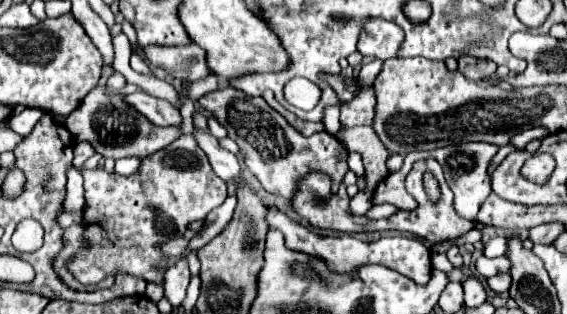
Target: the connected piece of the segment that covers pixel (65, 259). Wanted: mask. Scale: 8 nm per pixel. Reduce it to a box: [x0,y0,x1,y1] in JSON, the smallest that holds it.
[54,224,115,291]

